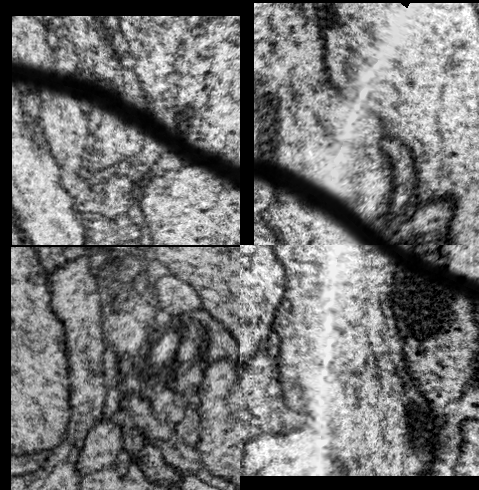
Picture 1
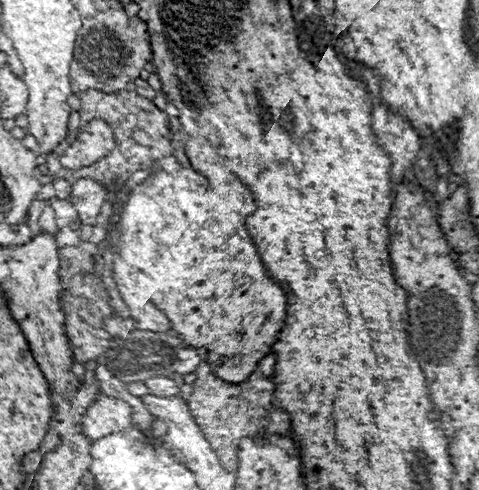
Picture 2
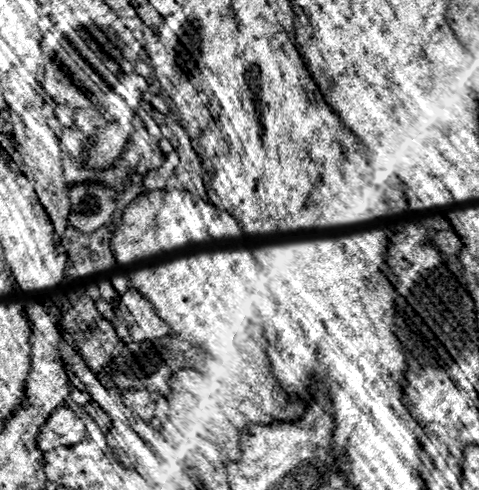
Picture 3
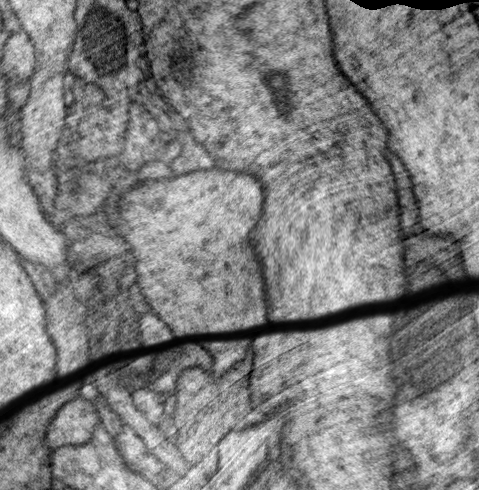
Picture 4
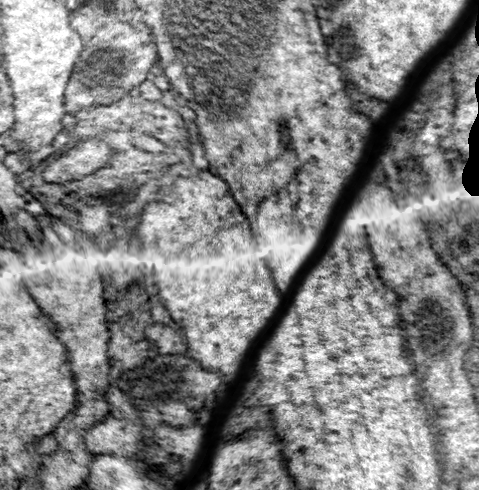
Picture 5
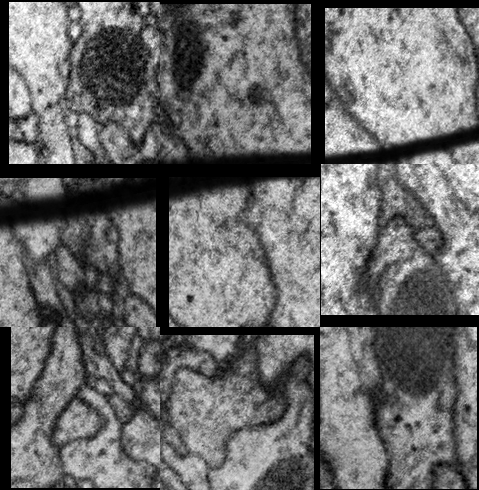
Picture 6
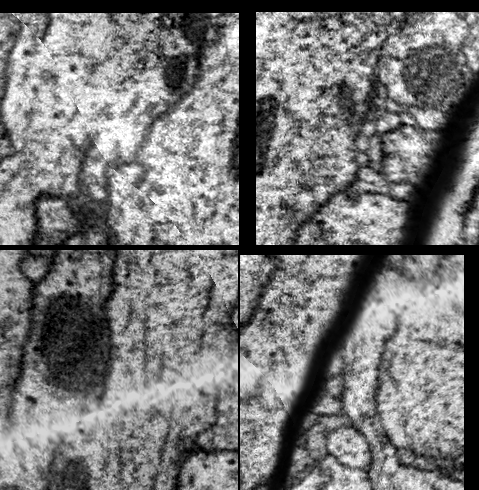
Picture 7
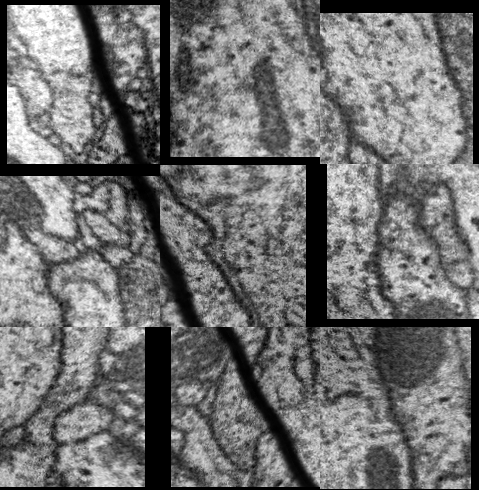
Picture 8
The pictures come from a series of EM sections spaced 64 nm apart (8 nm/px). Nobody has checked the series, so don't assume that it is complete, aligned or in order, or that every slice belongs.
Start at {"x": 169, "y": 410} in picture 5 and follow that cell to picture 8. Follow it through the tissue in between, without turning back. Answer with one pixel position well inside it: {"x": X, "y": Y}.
{"x": 191, "y": 393}

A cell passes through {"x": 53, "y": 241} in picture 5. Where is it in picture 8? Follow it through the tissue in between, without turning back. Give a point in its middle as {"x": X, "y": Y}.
{"x": 89, "y": 239}

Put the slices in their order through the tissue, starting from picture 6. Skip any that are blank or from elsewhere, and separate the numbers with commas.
6, 3, 4, 1, 7, 8, 2, 5

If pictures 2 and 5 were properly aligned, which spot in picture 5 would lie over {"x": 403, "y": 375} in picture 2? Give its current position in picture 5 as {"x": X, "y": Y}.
{"x": 392, "y": 375}

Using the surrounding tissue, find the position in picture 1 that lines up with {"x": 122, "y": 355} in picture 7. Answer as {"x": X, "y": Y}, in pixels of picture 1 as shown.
{"x": 383, "y": 302}

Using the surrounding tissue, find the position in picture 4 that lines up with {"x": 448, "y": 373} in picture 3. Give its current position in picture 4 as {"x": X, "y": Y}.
{"x": 435, "y": 402}

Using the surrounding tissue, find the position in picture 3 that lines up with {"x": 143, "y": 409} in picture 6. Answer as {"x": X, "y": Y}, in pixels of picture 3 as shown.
{"x": 123, "y": 418}

